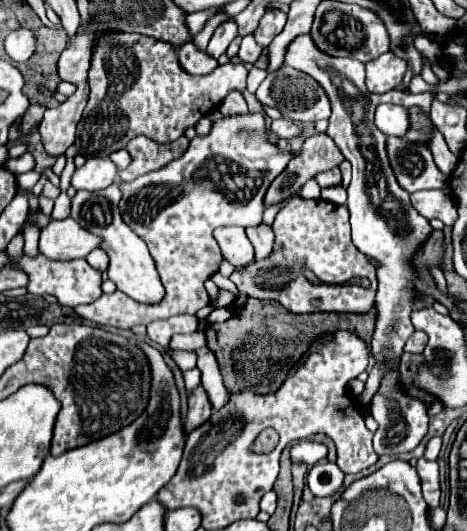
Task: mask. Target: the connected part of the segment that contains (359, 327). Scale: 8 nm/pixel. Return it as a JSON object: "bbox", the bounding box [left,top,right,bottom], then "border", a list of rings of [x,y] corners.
{"bbox":[340,309,374,345],"border":[[[374,309],[368,313],[368,317],[358,317],[358,315],[350,315],[350,313],[340,315],[340,329],[358,335],[368,345],[370,333],[374,331]]]}

